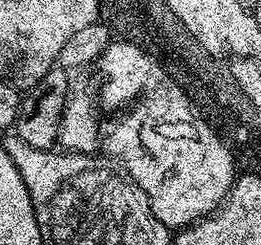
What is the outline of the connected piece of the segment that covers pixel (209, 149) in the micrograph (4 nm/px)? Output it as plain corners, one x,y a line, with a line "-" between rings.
112,41
97,56
94,66
106,71
106,81
102,79
96,87
98,93
102,91
96,97
102,101
98,109
102,105
104,119
86,125
86,121
72,121
74,117
64,113
59,146
68,153
99,152
115,159
146,193
152,216
169,229
191,227
208,218
228,198
238,167
205,127
188,114
183,95
172,86
165,64
132,43

